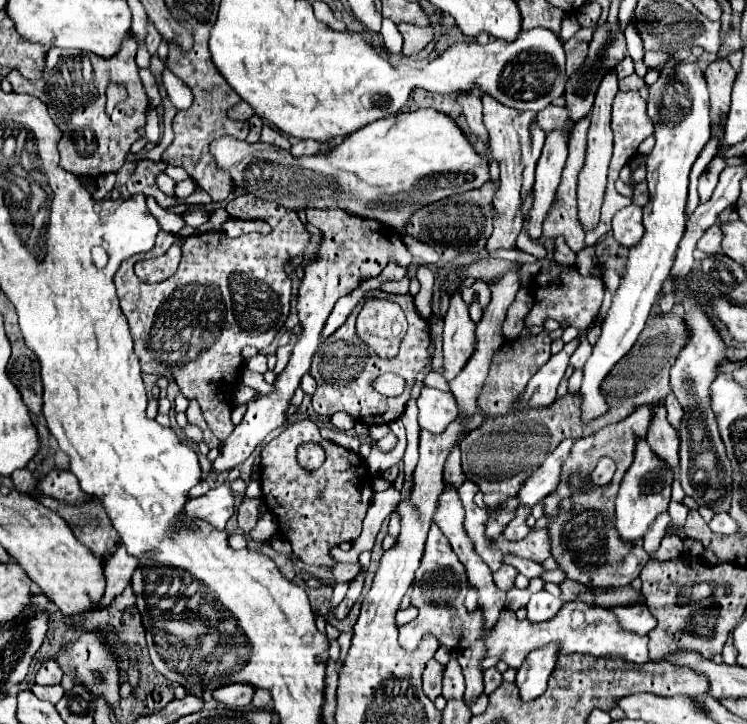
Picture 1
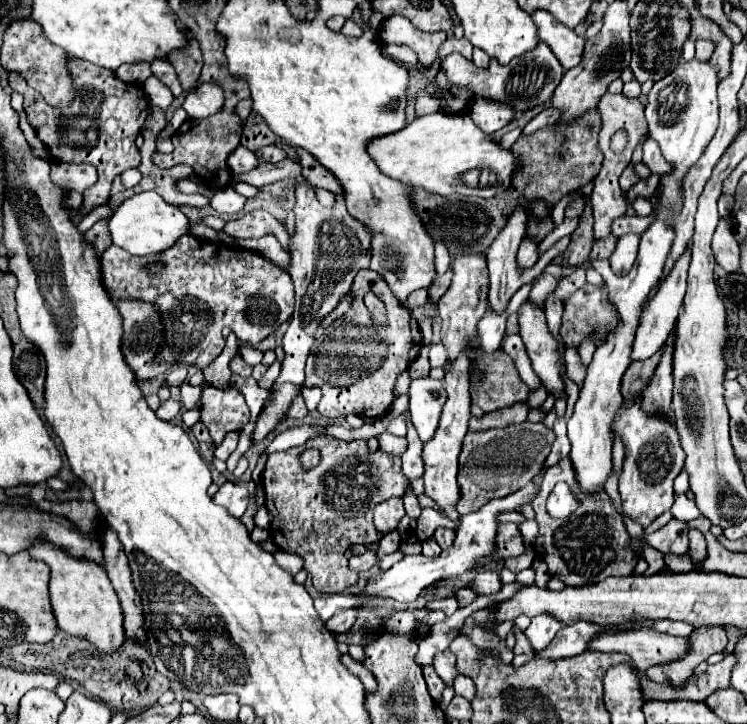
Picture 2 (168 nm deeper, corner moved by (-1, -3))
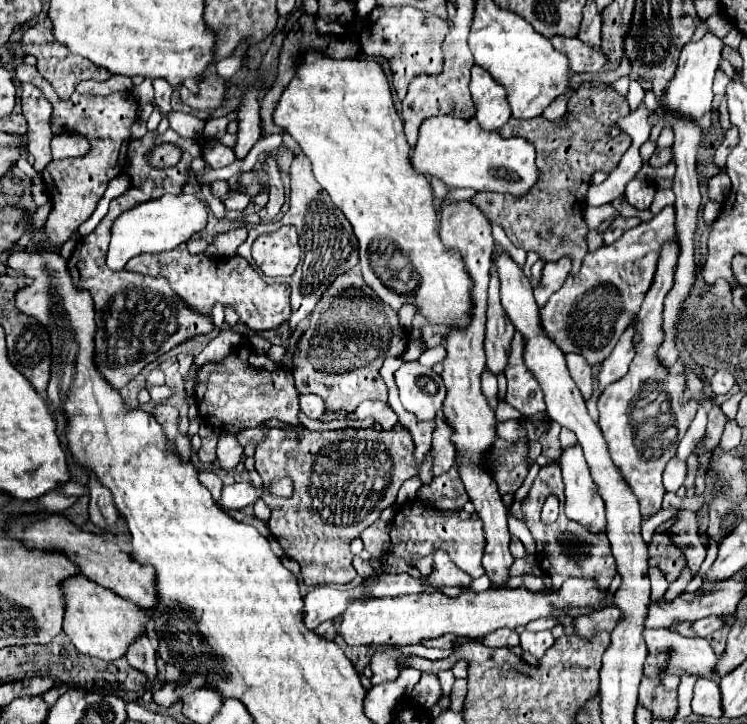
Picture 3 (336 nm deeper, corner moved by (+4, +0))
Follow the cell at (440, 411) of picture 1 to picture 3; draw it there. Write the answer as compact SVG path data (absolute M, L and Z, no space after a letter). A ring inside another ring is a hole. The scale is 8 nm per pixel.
M418 361L402 363L402 367L394 373L394 381L406 411L414 413L422 421L438 415L446 389L442 385L442 377L434 373L432 367L424 367Z

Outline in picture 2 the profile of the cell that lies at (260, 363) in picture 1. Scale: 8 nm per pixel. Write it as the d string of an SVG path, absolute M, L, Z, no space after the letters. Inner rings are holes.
M241 344L241 346L239 346L239 352L241 352L241 356L245 358L245 362L251 364L251 366L257 366L257 364L263 362L263 352L261 352L257 346Z

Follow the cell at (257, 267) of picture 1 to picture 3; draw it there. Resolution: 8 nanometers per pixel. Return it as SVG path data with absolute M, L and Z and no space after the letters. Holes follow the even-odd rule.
M186 243L170 249L166 253L142 253L126 263L126 269L142 275L162 275L170 281L170 287L192 307L202 313L210 313L212 305L220 301L222 305L234 305L240 321L244 321L250 331L276 329L290 319L290 285L278 283L268 285L250 263L236 255L230 261L220 257L206 259L204 255L190 255Z

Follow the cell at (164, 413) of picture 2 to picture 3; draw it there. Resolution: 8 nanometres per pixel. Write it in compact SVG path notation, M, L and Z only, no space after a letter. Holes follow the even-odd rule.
M146 383L146 389L148 389L148 393L150 393L150 397L152 397L154 403L162 403L162 401L166 401L166 399L174 393L174 391L172 391L170 387L166 387L166 385L154 387L154 385L148 385L148 383Z

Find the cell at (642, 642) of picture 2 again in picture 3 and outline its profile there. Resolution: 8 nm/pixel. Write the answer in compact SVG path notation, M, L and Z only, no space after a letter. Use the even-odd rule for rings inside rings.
M646 629L644 639L650 653L658 653L662 649L670 649L670 659L666 673L668 675L698 675L706 679L714 679L714 683L720 681L720 677L714 675L718 657L710 643L702 637L682 637L668 629Z

